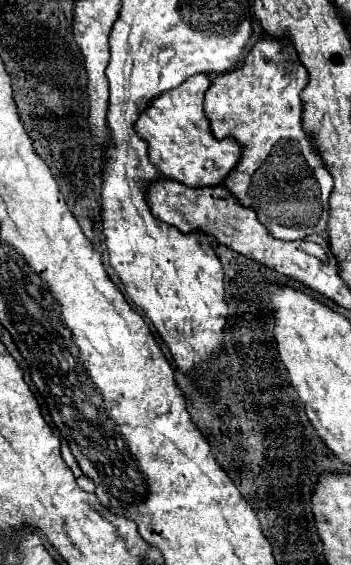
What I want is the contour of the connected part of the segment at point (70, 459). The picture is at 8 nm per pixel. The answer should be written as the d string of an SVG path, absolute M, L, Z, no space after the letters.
M63 442L63 448L61 448L61 454L63 454L63 460L67 462L67 466L73 470L73 474L75 474L75 478L79 478L83 472L81 472L81 468L79 468L79 464L77 464L77 460L75 460L75 456L71 454L71 450L69 450L69 446L67 446L67 442Z

